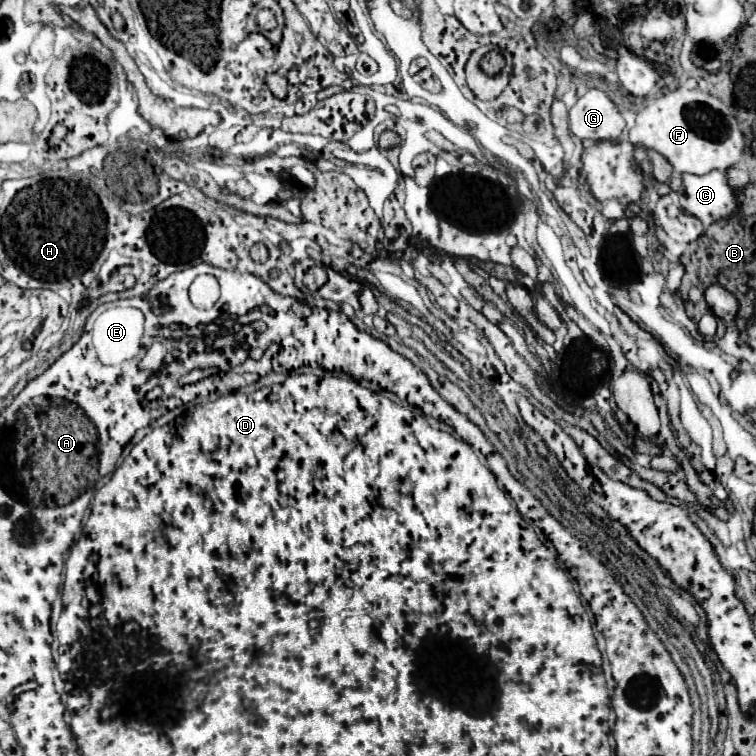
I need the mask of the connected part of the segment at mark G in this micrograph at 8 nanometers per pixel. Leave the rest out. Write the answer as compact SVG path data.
M589 89L569 111L569 127L579 139L619 139L625 119L607 93Z

